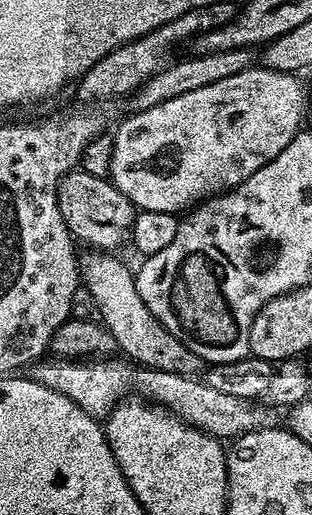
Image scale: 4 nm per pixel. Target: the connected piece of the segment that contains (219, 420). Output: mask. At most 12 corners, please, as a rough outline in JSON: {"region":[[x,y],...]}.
{"region":[[127,358],[48,359],[31,379],[97,418],[135,394],[221,442],[279,407]]}

